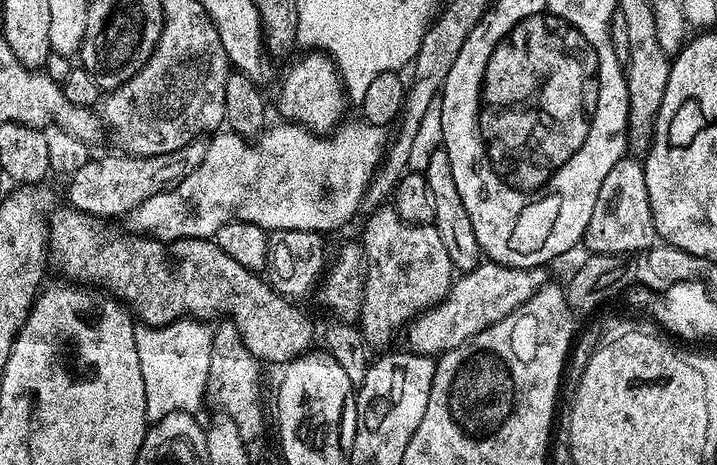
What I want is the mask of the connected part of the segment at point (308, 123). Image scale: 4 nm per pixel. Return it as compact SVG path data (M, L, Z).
M310 50L301 60L294 61L280 80L280 97L276 104L285 121L302 124L308 131L317 134L331 133L345 119L344 104L346 105L344 80L331 56L319 50Z

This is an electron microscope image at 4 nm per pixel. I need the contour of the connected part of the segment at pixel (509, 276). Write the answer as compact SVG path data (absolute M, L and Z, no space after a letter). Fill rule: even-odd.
M491 262L480 263L474 270L463 273L453 283L445 300L408 321L407 351L415 352L418 356L439 358L444 353L462 346L470 338L482 334L482 330L494 326L494 322L502 322L502 318L518 310L522 302L534 298L538 290L549 284L548 271L549 269L544 266L515 268Z

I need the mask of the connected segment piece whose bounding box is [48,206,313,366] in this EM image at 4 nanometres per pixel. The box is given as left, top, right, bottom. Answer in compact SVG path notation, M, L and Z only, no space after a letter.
M71 206L57 207L48 221L48 251L51 263L61 272L61 277L72 282L83 282L95 286L123 302L141 325L161 328L175 320L191 318L205 322L227 318L234 322L242 342L254 358L265 365L283 366L297 360L313 347L312 320L299 308L299 303L280 295L271 287L263 275L246 270L246 266L234 262L216 245L215 239L186 238L185 240L153 240L150 236L127 234L107 236L99 219L88 216Z

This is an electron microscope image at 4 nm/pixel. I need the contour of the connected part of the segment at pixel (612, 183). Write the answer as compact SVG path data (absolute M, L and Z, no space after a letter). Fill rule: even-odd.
M625 158L620 160L614 166L614 170L610 170L610 174L606 174L606 182L602 182L602 190L598 190L598 202L594 202L594 214L590 214L590 226L586 226L584 231L584 239L582 241L583 247L588 247L587 250L592 254L610 254L611 256L626 256L629 254L637 254L636 252L643 253L657 243L656 240L656 216L652 213L652 196L653 193L650 191L650 180L644 177L644 168L636 160L631 160L631 158Z

